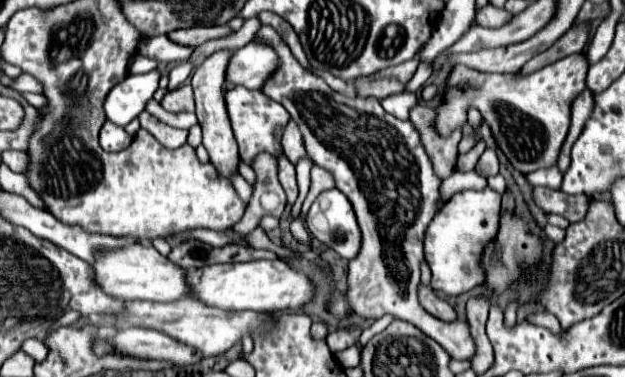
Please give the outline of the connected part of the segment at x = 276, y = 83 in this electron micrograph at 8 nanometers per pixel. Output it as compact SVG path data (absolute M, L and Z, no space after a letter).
M262 25L256 39L268 41L282 59L278 75L274 75L262 91L286 107L304 135L308 155L318 167L332 173L336 189L340 189L354 207L362 231L362 247L348 269L350 307L358 315L372 319L394 315L440 343L452 359L472 359L476 355L476 343L468 323L440 321L418 303L424 233L442 203L442 179L434 171L418 129L410 119L402 121L386 113L376 99L346 97L330 89L324 79L308 73L294 59L272 27Z

